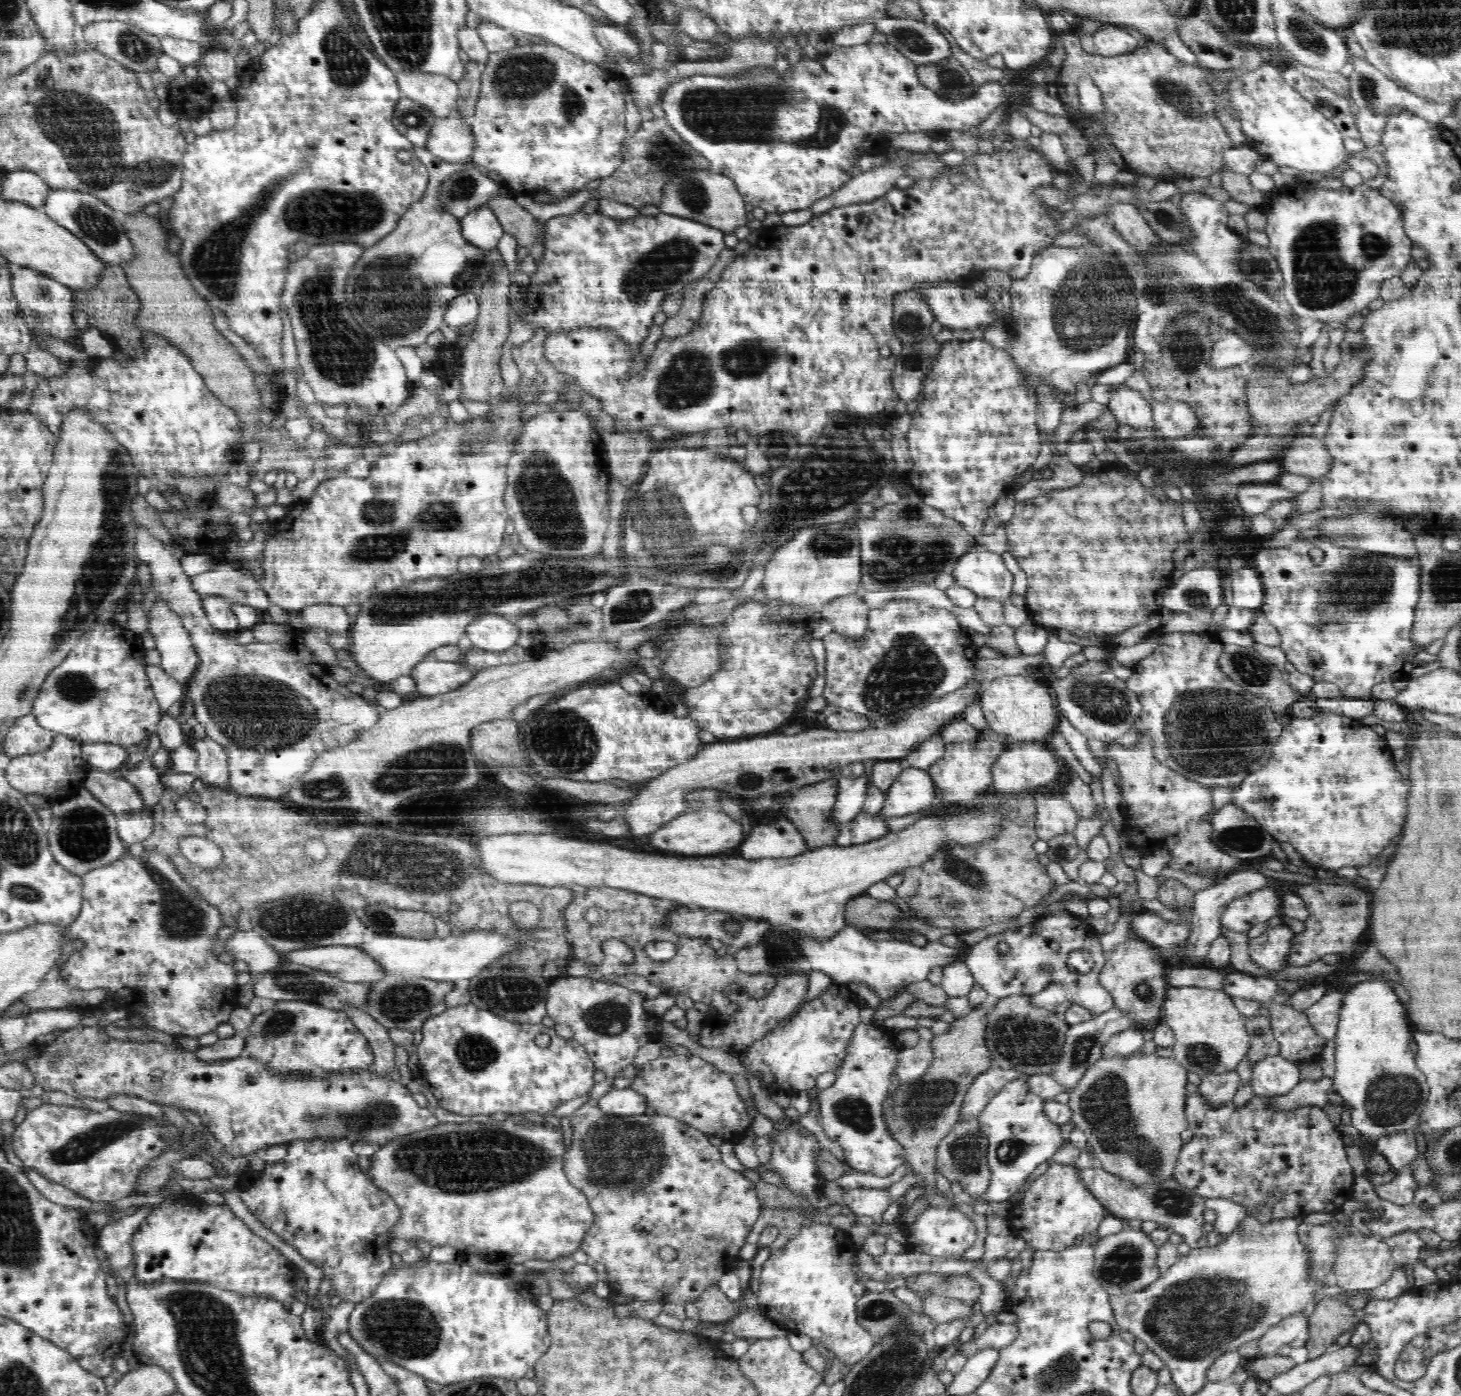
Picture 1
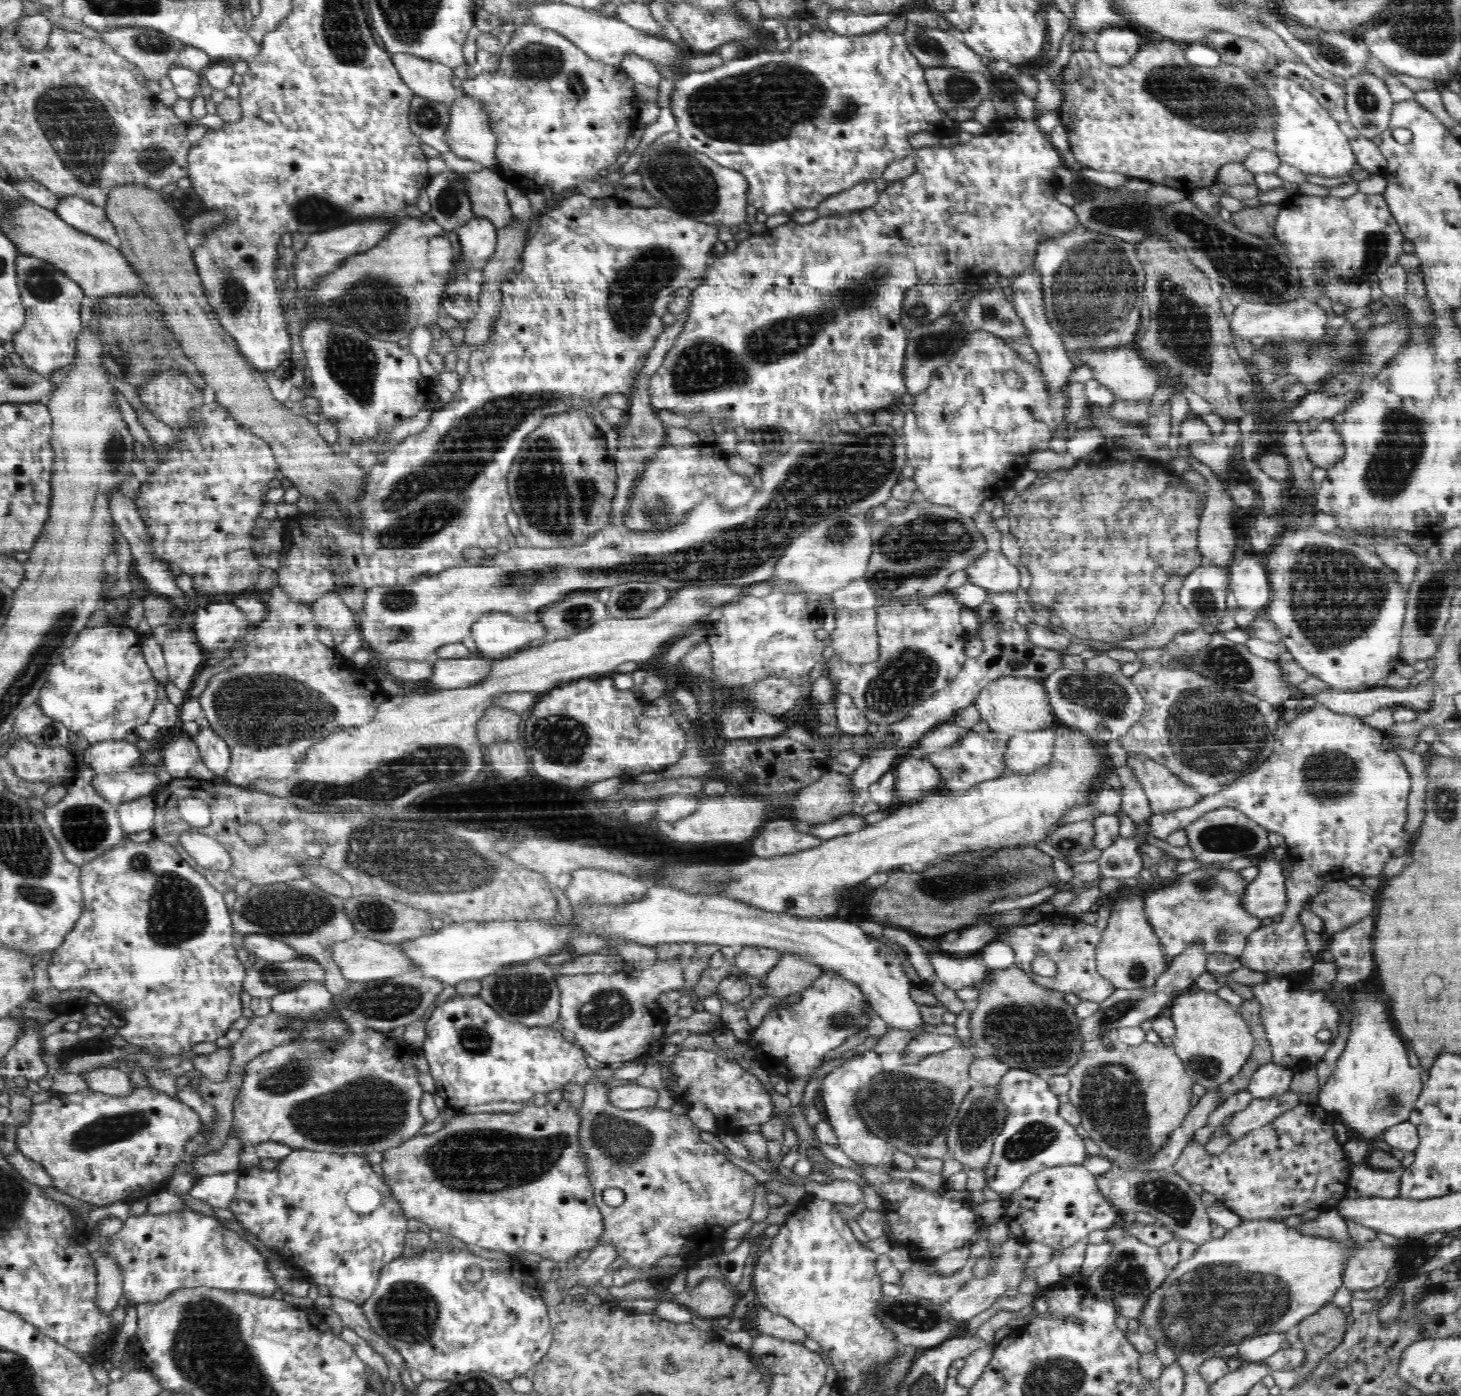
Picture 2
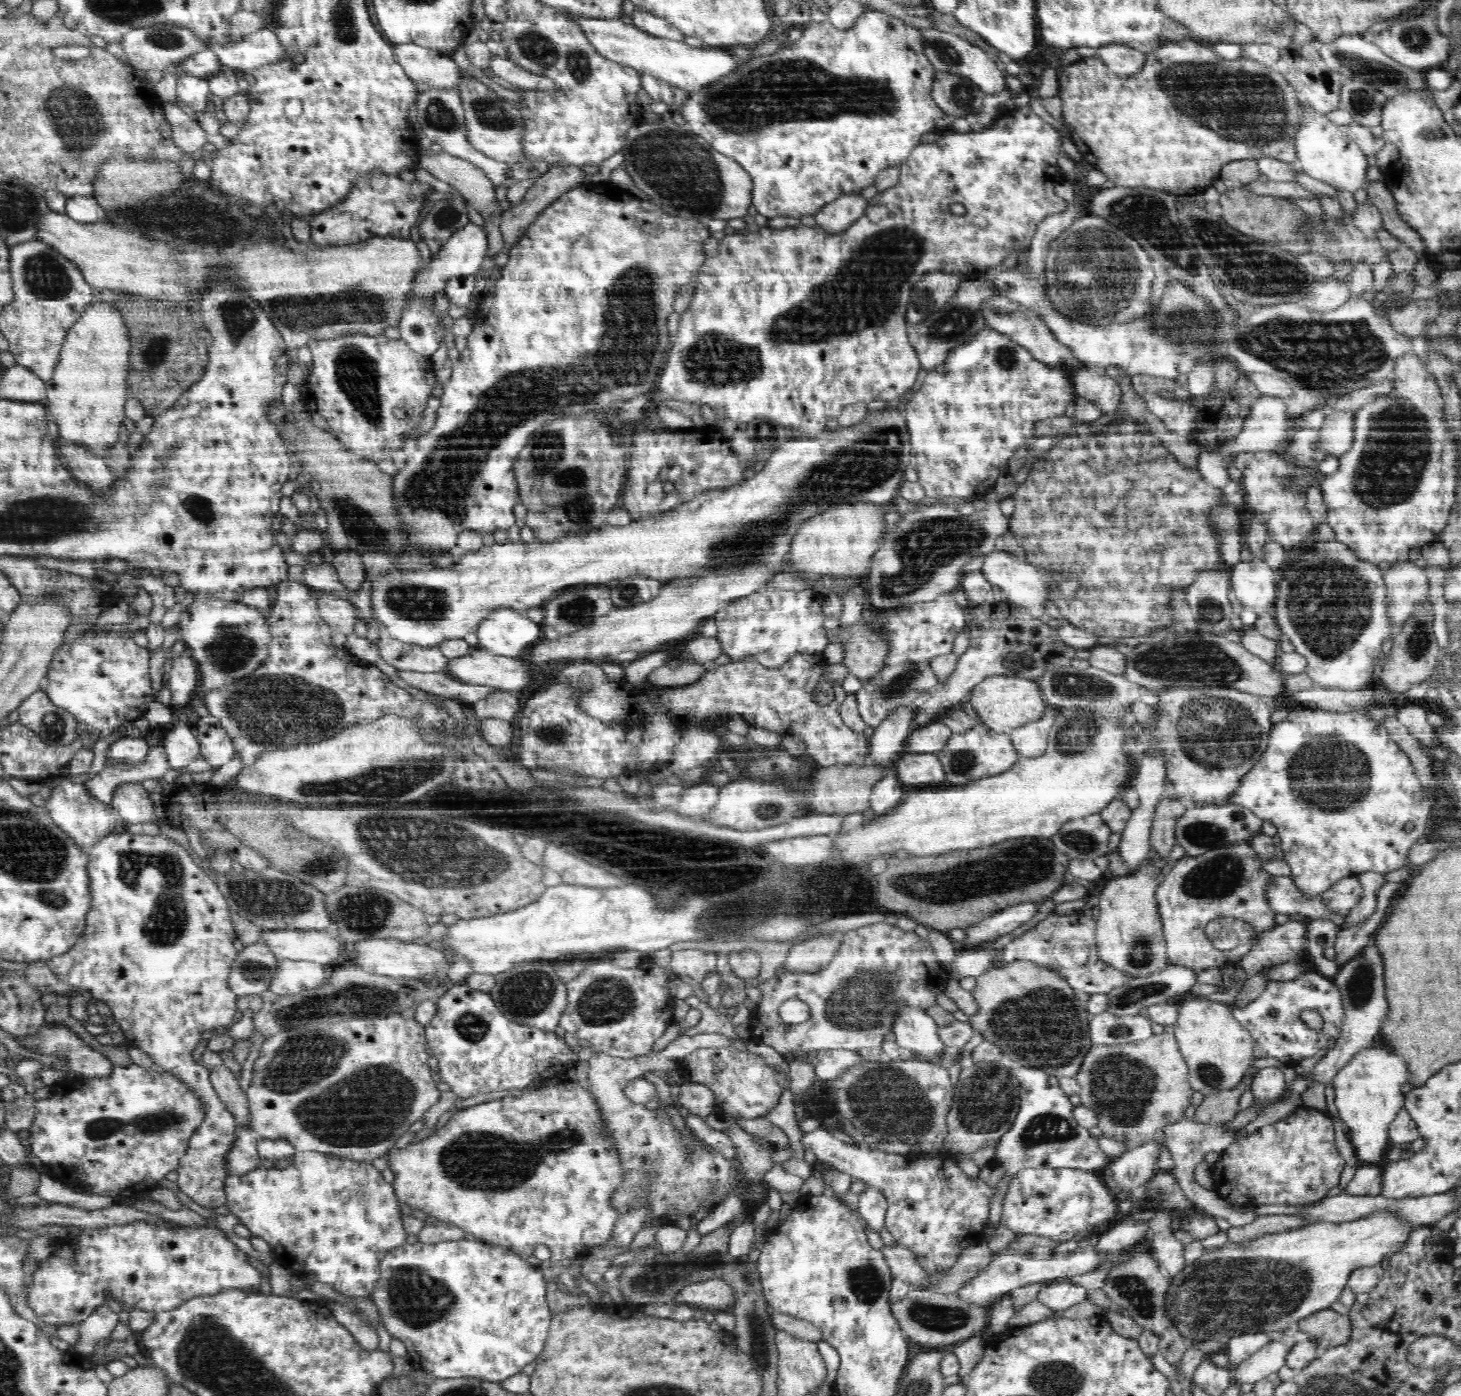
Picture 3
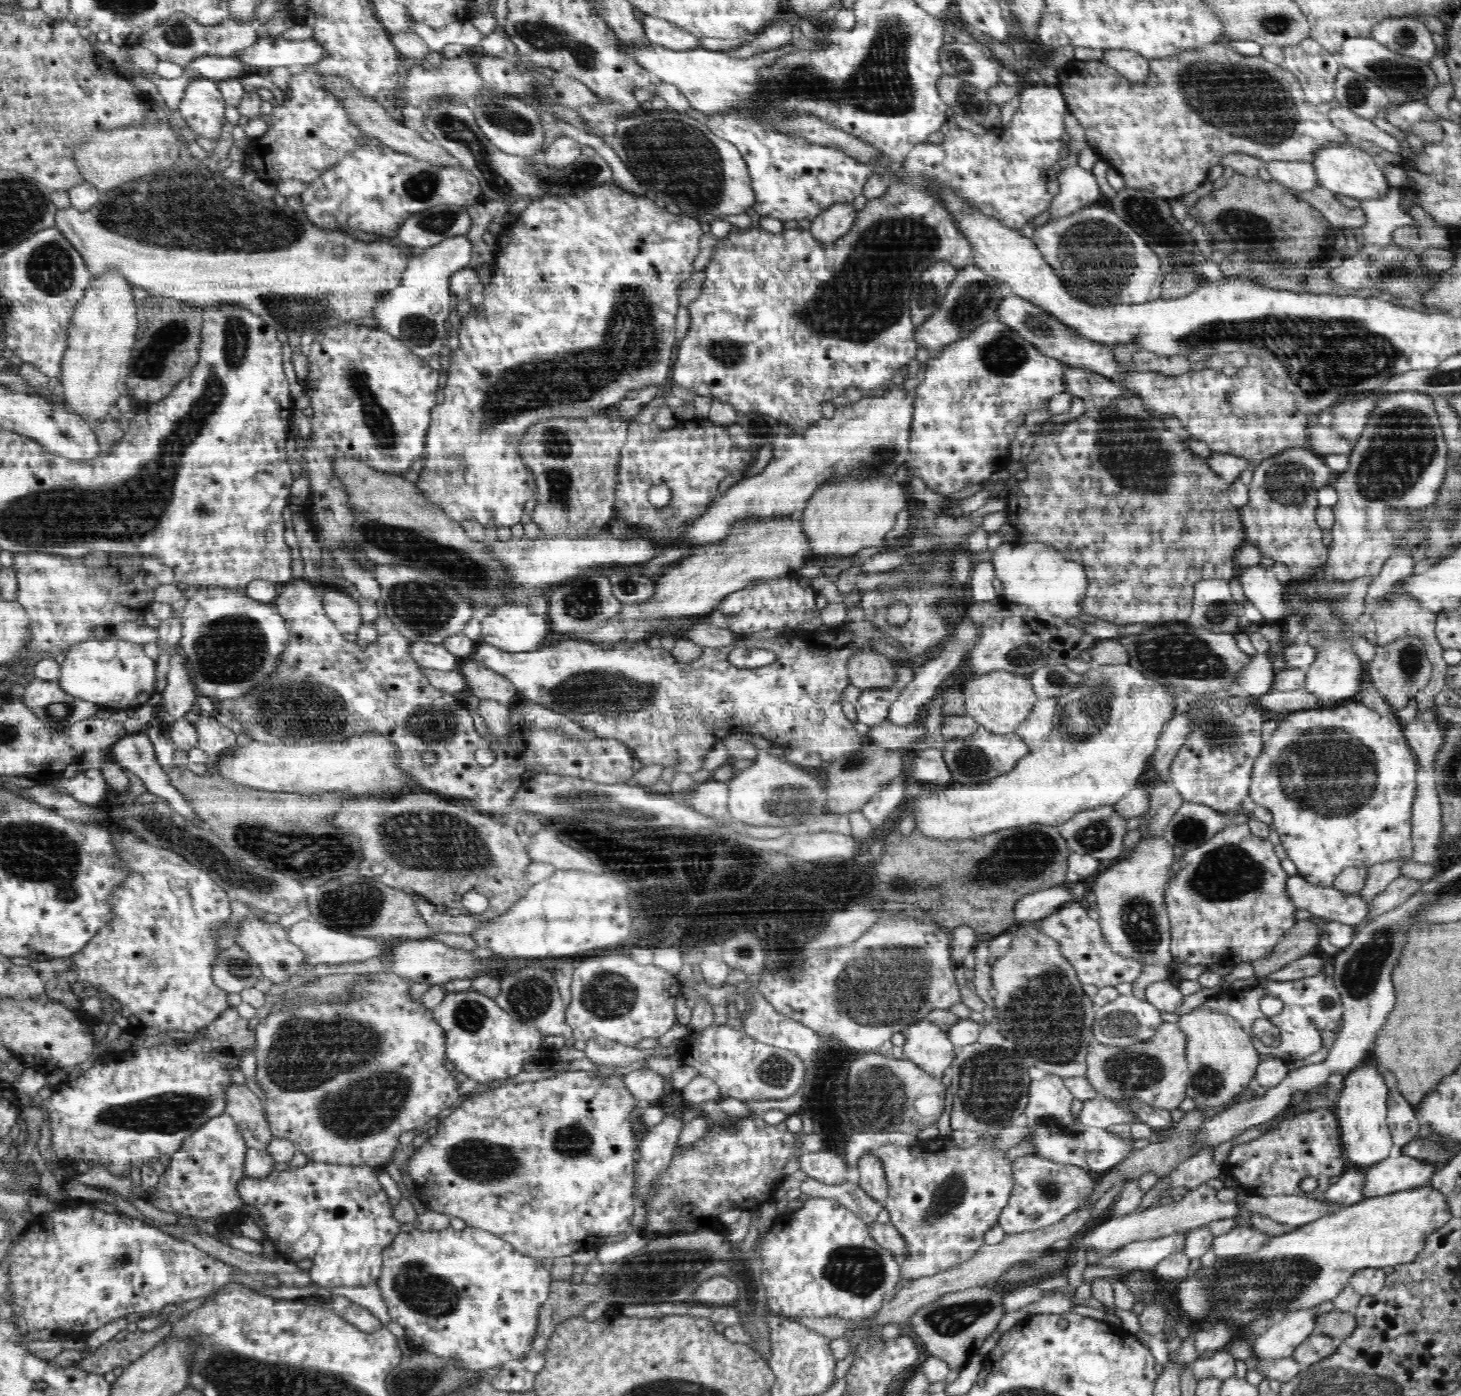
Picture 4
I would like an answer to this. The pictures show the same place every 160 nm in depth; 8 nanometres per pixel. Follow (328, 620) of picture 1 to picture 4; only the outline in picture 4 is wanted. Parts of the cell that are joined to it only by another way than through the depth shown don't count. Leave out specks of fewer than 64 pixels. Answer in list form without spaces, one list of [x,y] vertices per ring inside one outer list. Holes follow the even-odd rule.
[[[332,590],[323,594],[323,609],[342,633],[356,633],[362,626],[360,604],[342,591]]]

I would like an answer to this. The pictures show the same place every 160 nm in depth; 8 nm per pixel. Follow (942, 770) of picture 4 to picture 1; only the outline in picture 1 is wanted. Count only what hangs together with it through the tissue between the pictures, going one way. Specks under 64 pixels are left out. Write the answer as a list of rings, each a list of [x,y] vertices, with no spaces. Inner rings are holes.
[[[904,768],[885,793],[879,817],[894,818],[925,810],[936,802],[936,785],[927,769]]]

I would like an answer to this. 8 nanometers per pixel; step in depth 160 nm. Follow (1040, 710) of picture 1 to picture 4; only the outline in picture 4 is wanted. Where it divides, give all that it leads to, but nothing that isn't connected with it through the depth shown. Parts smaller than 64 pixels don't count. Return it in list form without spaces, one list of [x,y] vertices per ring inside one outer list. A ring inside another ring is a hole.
[[[1006,670],[980,674],[968,679],[960,687],[968,715],[974,717],[980,726],[997,735],[1014,733],[1022,721],[1028,718],[1038,699],[1030,678]]]

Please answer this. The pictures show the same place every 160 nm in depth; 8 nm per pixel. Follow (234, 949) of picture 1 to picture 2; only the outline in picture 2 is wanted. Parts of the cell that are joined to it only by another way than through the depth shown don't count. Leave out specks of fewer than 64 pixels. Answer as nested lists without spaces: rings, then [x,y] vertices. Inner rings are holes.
[[[247,934],[243,938],[244,948],[256,958],[263,958],[268,962],[284,962],[304,956],[294,952],[292,947],[281,939],[271,938],[266,934]]]

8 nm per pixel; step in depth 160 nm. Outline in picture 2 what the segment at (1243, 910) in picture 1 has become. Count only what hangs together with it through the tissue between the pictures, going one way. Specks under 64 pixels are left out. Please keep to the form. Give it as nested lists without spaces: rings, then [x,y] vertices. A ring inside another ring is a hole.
[[[1271,849],[1255,859],[1259,873],[1245,888],[1241,907],[1254,918],[1277,919],[1287,905],[1287,890],[1281,861]]]

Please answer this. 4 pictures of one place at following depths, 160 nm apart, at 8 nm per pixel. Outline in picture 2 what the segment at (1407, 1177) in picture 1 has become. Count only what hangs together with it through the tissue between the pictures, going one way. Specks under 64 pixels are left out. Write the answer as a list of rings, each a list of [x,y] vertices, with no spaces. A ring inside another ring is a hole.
[[[1366,1163],[1352,1166],[1349,1186],[1364,1197],[1398,1198],[1400,1194],[1397,1171],[1376,1169]]]

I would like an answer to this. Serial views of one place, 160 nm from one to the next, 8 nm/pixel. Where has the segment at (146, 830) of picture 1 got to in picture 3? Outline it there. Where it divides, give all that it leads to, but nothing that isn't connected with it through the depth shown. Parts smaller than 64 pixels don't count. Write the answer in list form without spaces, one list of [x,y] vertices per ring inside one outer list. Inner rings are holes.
[[[141,783],[121,785],[113,794],[111,807],[120,815],[123,827],[131,824],[150,824],[154,822],[154,803],[150,793]]]

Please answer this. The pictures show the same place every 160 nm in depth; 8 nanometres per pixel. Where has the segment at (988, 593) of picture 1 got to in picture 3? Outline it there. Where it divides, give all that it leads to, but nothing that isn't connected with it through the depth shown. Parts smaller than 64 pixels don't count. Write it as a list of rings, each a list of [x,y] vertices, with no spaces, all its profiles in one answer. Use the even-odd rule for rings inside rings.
[[[995,551],[985,556],[981,572],[993,587],[999,587],[1003,591],[1010,603],[1024,607],[1034,618],[1044,618],[1044,620],[1048,618],[1044,612],[1044,602],[1048,601],[1049,593],[1046,592],[1046,588],[1050,582],[1058,582],[1058,580],[1052,580],[1052,576],[1048,576],[1044,569],[1030,565],[1025,559],[1019,560],[1008,552]]]

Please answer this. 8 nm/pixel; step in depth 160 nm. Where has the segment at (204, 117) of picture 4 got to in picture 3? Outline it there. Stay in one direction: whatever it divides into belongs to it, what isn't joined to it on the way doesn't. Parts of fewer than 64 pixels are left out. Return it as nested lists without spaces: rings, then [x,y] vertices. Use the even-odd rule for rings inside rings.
[[[184,73],[178,79],[176,95],[178,103],[190,106],[200,117],[206,110],[210,91],[206,78]]]

